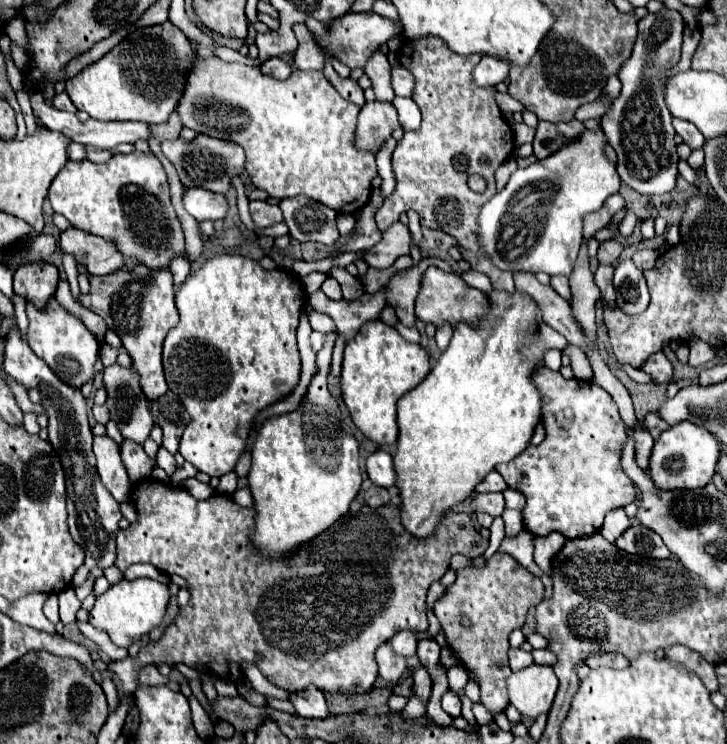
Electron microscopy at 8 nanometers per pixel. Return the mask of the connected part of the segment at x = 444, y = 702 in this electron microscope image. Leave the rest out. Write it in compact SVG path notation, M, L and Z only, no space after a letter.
M447 690L441 698L441 708L451 716L451 718L457 718L461 716L461 698L453 692L453 690Z

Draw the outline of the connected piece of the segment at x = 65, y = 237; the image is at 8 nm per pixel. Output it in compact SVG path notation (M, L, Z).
M69 228L61 232L61 248L63 252L75 254L77 260L83 260L89 274L109 274L125 264L125 256L111 244L111 240L103 240L95 234L87 234L77 228Z

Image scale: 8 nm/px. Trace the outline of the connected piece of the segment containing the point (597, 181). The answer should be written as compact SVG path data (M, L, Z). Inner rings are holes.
M585 130L579 140L573 144L563 146L559 152L551 154L549 158L537 160L527 168L517 168L507 186L497 192L489 202L485 202L479 210L477 224L479 224L479 234L477 242L483 254L499 268L507 272L545 272L549 276L571 276L575 270L575 260L579 254L579 246L583 242L583 216L597 212L603 202L619 192L621 180L617 176L615 166L605 158L603 154L603 144L607 142L603 130Z

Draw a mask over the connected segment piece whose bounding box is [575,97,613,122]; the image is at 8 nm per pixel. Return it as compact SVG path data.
M599 97L592 103L584 104L575 113L575 119L583 122L588 119L601 118L611 107L613 101Z

